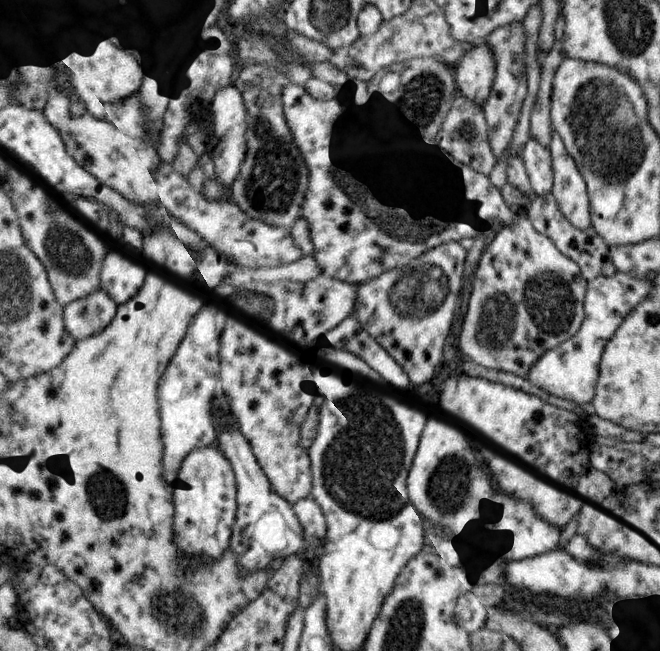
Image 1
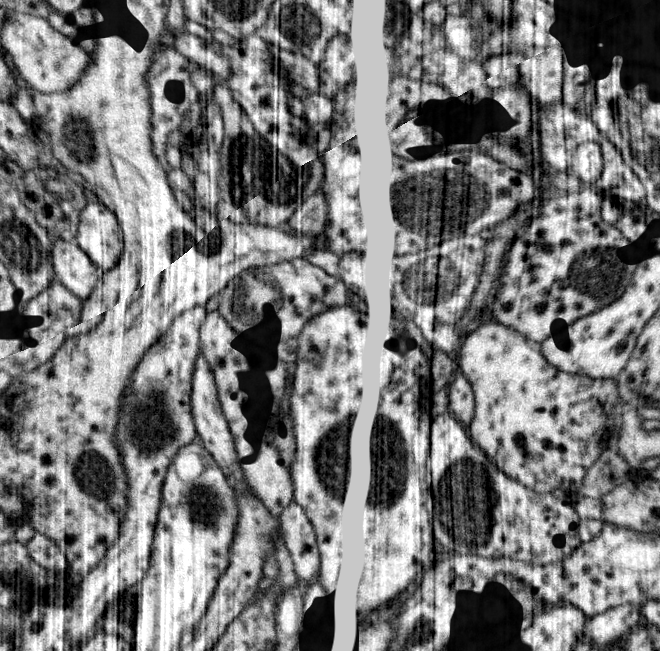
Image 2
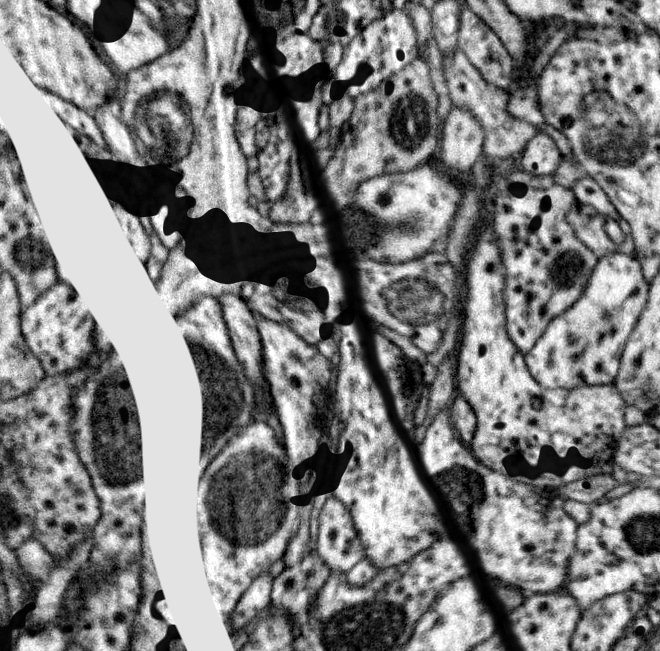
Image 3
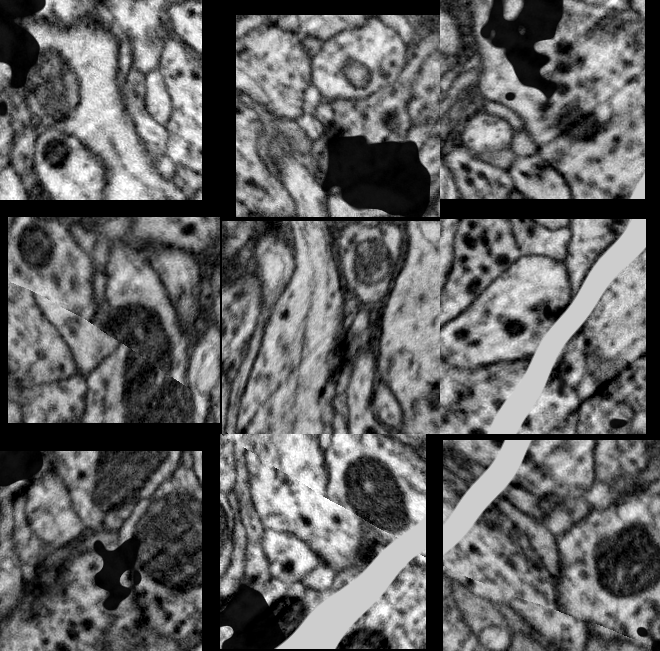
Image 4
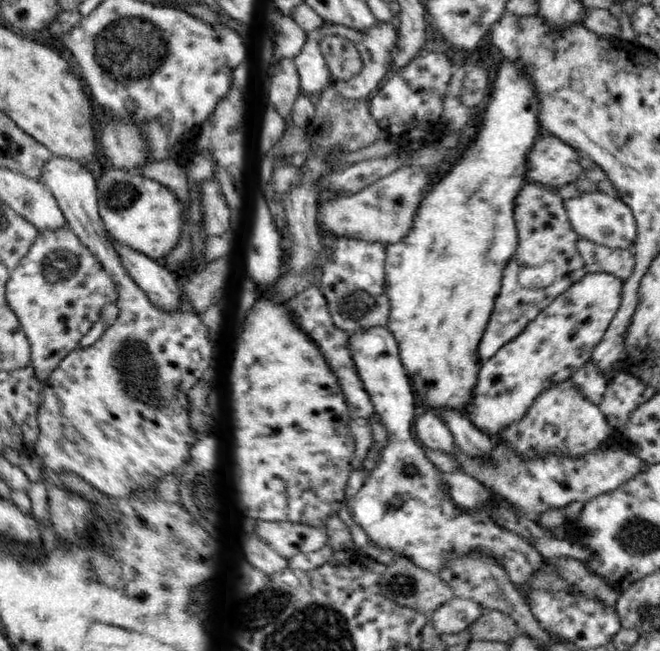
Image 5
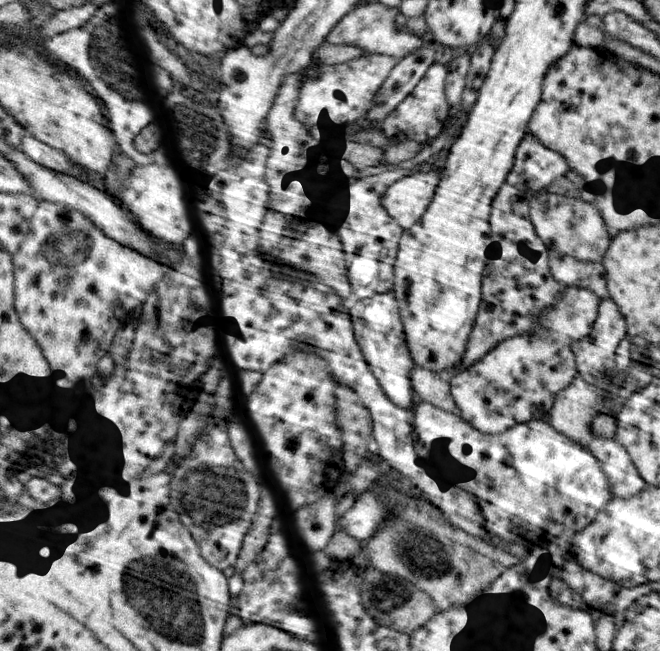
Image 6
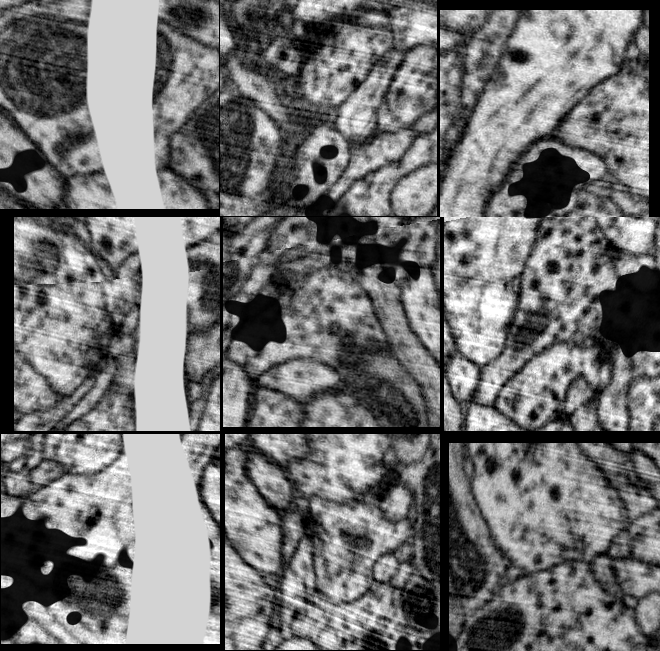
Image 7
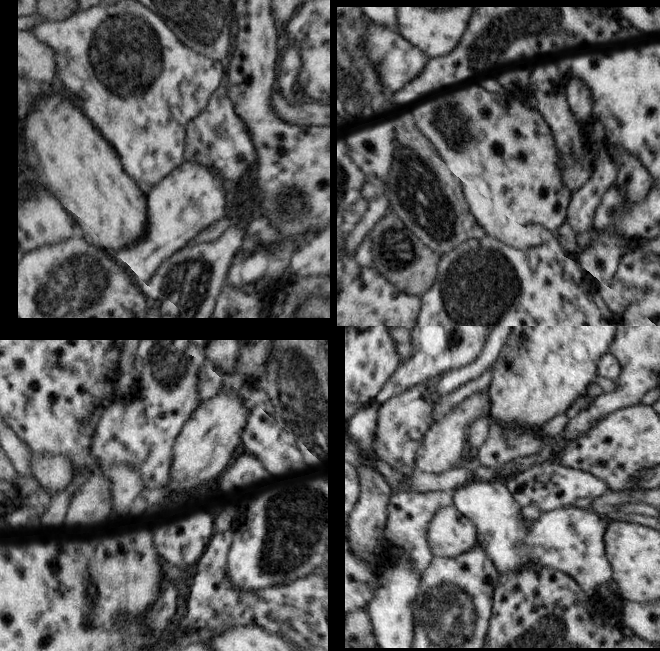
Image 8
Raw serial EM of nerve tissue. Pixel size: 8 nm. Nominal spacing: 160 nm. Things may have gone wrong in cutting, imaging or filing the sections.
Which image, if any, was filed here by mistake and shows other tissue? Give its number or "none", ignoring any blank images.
none

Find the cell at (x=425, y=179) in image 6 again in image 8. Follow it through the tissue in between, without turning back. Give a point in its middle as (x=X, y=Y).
(x=451, y=534)

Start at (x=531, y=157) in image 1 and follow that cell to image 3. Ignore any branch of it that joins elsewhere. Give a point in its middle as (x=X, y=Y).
(x=541, y=157)

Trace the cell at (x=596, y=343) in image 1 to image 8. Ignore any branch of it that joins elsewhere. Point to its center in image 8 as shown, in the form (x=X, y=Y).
(x=658, y=99)

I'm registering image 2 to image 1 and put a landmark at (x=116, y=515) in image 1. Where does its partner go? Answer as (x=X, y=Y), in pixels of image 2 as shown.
(x=106, y=500)

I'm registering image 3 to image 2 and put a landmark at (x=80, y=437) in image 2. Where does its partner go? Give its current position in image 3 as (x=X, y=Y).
(x=61, y=452)

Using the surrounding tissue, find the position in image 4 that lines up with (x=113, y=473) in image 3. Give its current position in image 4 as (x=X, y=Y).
(x=109, y=497)

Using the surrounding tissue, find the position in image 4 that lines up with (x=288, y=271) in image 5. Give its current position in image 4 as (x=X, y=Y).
(x=322, y=226)

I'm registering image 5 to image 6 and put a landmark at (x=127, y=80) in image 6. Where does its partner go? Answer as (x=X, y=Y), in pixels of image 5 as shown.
(x=115, y=77)

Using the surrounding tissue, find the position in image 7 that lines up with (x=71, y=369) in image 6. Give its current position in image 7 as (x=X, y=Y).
(x=69, y=374)

